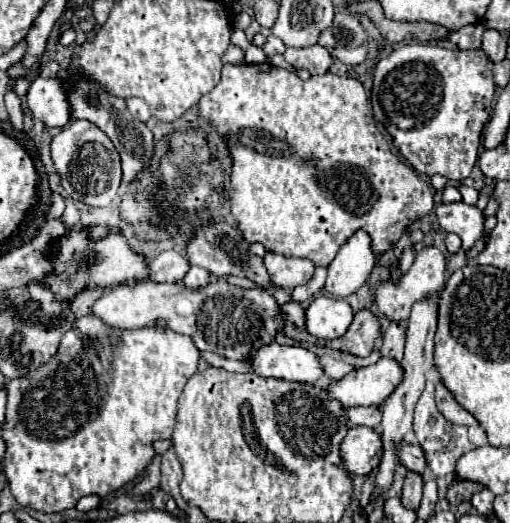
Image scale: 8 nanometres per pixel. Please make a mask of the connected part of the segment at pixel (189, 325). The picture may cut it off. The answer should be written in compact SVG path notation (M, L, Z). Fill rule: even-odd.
M225 278L195 290L181 282L155 284L151 280L139 280L133 286L121 284L95 302L93 314L109 326L127 330L145 326L171 328L179 334L191 336L201 352L215 352L239 362L253 360L263 344L273 344L277 334L283 332L281 306L265 288L243 290L231 286Z

